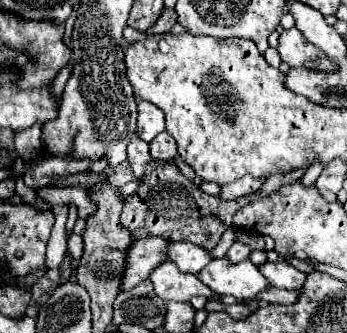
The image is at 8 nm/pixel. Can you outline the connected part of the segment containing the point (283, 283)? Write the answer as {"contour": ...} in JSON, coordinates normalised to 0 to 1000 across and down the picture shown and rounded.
{"contour":[[[769,784],[746,808],[781,844],[781,856],[804,862],[804,868],[862,868],[862,862],[873,862],[873,850],[885,838],[885,820],[850,808],[844,796],[821,790],[821,784],[793,784],[793,790]]]}

